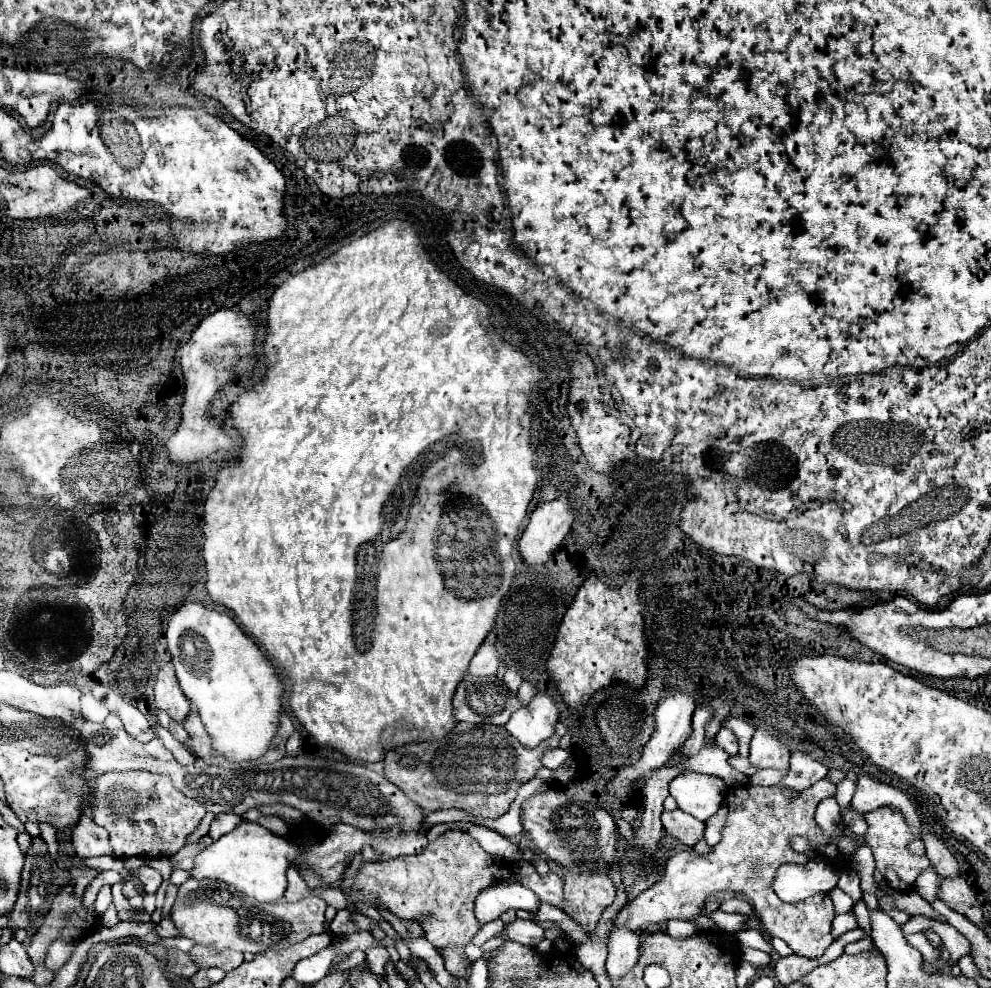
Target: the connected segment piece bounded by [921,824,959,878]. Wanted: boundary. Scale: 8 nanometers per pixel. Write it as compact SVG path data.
M923 824L921 828L921 840L925 844L925 854L927 858L931 860L931 866L935 868L935 872L941 876L941 878L947 878L947 876L955 876L959 874L959 866L957 866L957 860L955 856L947 850L947 846L943 846L937 836L933 836L927 826Z

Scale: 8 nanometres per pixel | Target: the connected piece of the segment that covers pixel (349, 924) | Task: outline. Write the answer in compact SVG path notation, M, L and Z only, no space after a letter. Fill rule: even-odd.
M349 909L340 910L330 924L330 932L334 935L345 935L350 933L361 932L351 920L352 911Z

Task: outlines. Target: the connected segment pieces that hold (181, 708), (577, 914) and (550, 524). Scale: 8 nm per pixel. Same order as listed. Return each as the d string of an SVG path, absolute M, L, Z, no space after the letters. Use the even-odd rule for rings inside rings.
M159 662L157 664L153 690L155 690L157 708L169 712L169 716L173 720L183 722L191 710L191 704L189 704L189 698L185 698L185 694L181 692L181 686L177 684L175 670L173 670L171 662Z
M567 872L563 876L563 890L565 898L569 900L569 908L565 910L573 920L577 920L583 930L593 932L599 916L607 906L613 904L615 888L609 876L599 874L579 874Z
M567 494L551 502L539 504L523 530L519 540L521 556L527 564L545 564L547 558L559 548L563 538L569 534L575 520L575 506Z

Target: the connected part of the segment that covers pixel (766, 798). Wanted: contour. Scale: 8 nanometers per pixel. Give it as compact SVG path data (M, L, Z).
M827 778L815 782L813 786L809 786L807 790L803 790L797 796L785 796L783 786L753 786L753 784L745 784L741 788L729 788L727 792L727 826L723 830L723 838L719 842L719 846L713 846L711 852L707 854L695 854L695 852L681 852L675 854L673 858L669 858L661 880L657 880L651 888L643 890L635 900L627 902L619 912L617 912L617 928L627 928L631 932L635 932L637 936L643 936L645 932L655 932L659 928L663 928L669 920L691 920L695 916L699 916L699 912L703 910L707 896L711 896L713 892L723 892L723 890L733 890L733 892L743 892L755 912L759 914L761 924L765 926L765 930L771 936L777 936L781 940L785 940L789 944L789 948L805 958L819 958L823 956L825 948L833 942L831 936L831 922L835 918L835 910L833 910L833 902L829 900L827 894L817 894L813 898L807 898L805 902L797 902L797 904L785 904L777 898L777 894L773 892L773 878L775 878L775 870L783 864L806 864L807 856L797 854L789 848L789 840L791 836L803 836L807 840L811 840L811 844L815 846L817 854L825 856L825 858L847 858L853 850L855 850L855 842L853 840L843 840L843 838L827 838L821 834L821 830L817 828L813 814L817 804L823 798L835 796L835 784L829 782Z

